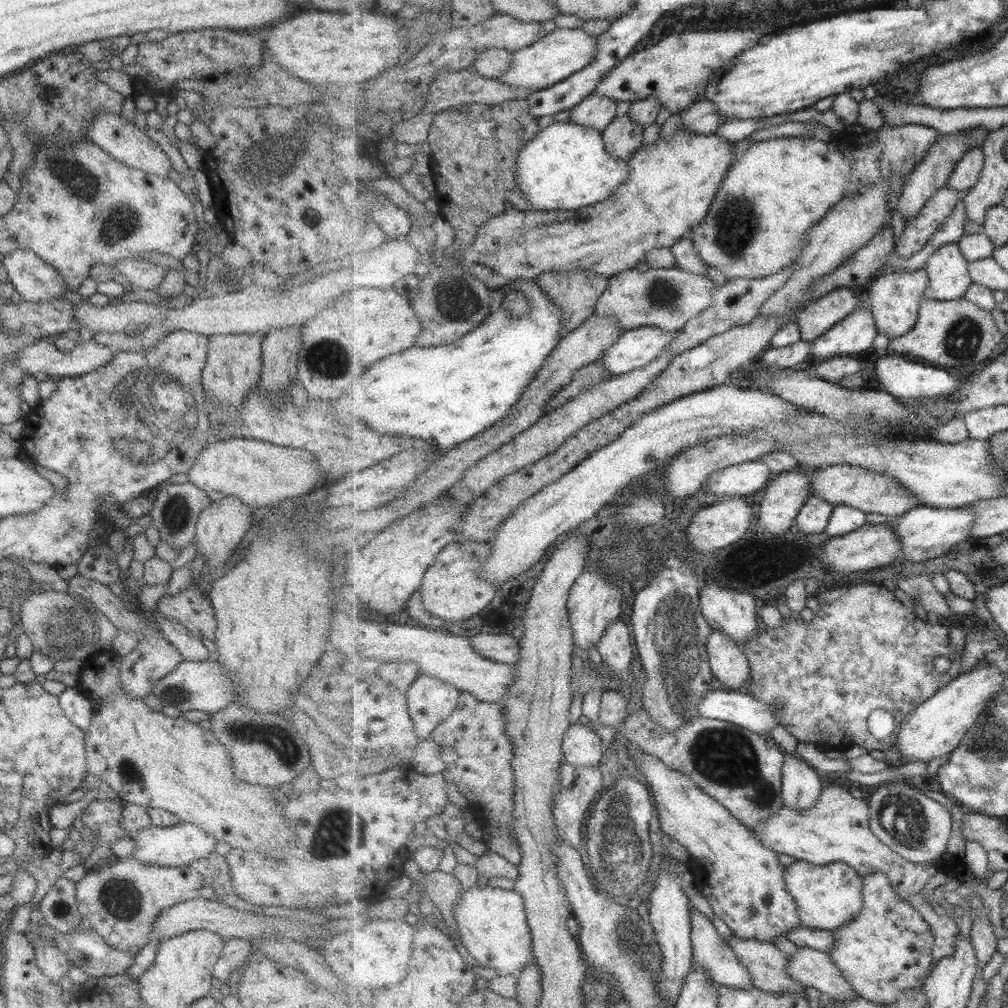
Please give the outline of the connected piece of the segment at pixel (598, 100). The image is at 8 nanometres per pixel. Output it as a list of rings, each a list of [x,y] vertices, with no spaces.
[[[593,93],[571,112],[571,121],[603,132],[617,118],[617,103],[613,98]]]

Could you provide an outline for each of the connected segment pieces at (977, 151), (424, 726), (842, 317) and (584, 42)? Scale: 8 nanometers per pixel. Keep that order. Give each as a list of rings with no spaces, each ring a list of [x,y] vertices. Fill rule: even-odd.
[[[982,147],[969,150],[961,162],[957,163],[957,169],[953,172],[948,186],[962,194],[972,189],[981,178],[985,157]]]
[[[420,674],[407,690],[409,710],[421,741],[431,738],[432,732],[453,714],[461,692],[439,678]]]
[[[841,287],[819,300],[808,304],[799,311],[798,324],[802,332],[802,340],[812,343],[825,332],[829,332],[835,324],[845,321],[857,310],[859,298],[853,288]]]
[[[581,27],[577,29],[556,28],[533,46],[527,46],[523,50],[513,53],[513,64],[507,74],[499,79],[501,82],[513,88],[535,88],[543,90],[563,80],[569,79],[575,72],[585,70],[585,66],[593,64],[597,56],[597,42],[599,37],[591,37],[585,34]]]

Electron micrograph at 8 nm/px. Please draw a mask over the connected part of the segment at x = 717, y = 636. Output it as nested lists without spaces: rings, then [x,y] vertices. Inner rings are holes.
[[[713,629],[707,649],[716,683],[733,690],[747,690],[753,670],[743,647],[732,636]]]

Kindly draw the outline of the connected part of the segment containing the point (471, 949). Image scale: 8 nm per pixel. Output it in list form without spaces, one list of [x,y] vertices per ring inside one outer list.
[[[475,885],[459,894],[453,916],[461,943],[481,966],[492,968],[497,974],[517,976],[520,970],[534,960],[532,932],[524,902],[524,896],[515,892],[515,889],[506,890],[490,885]]]

